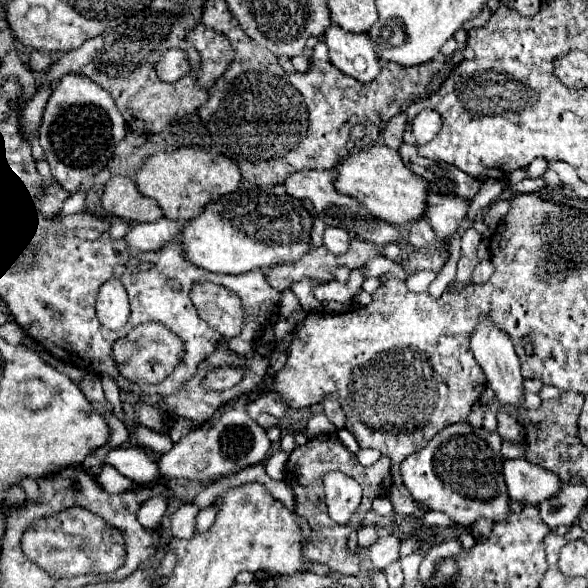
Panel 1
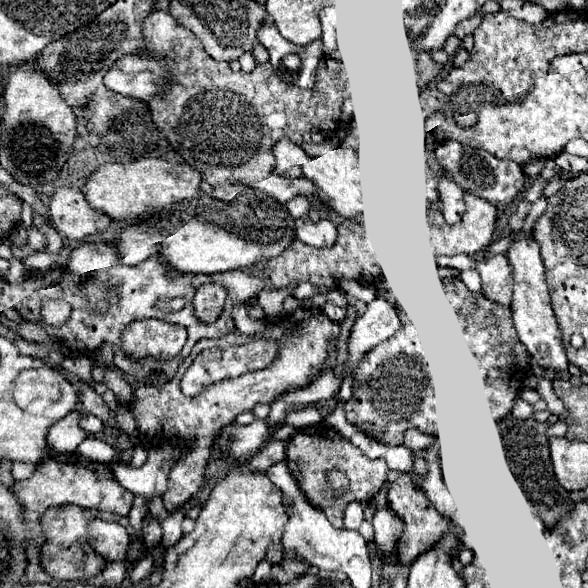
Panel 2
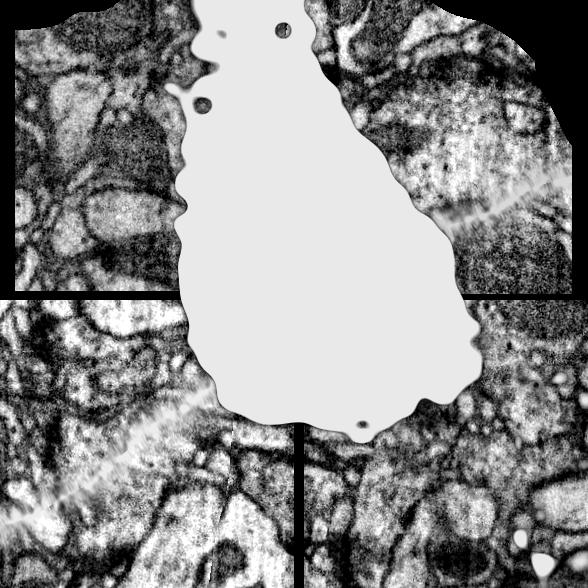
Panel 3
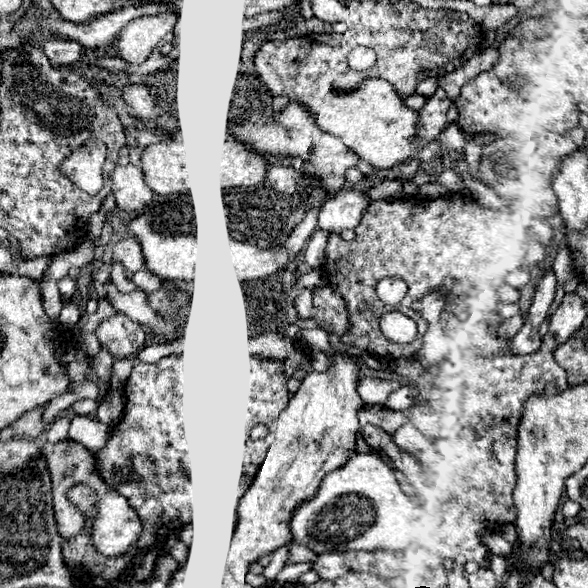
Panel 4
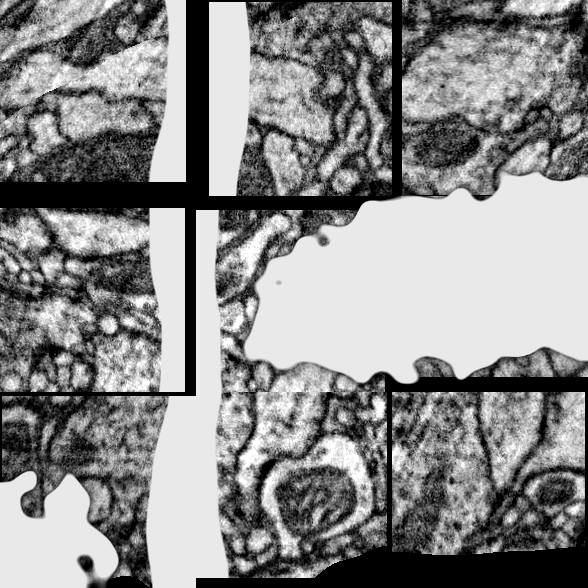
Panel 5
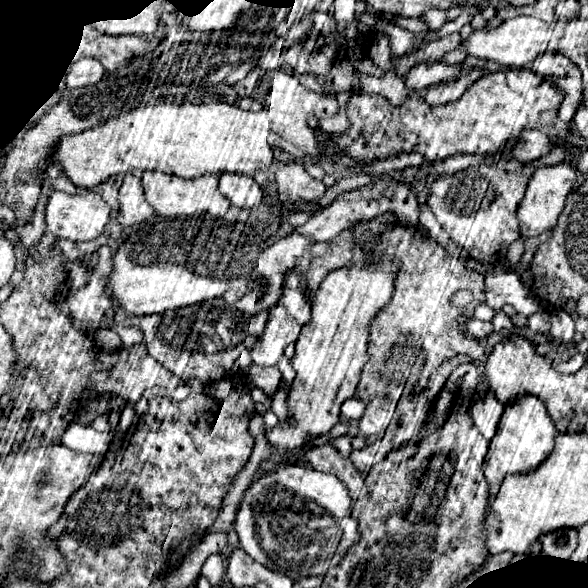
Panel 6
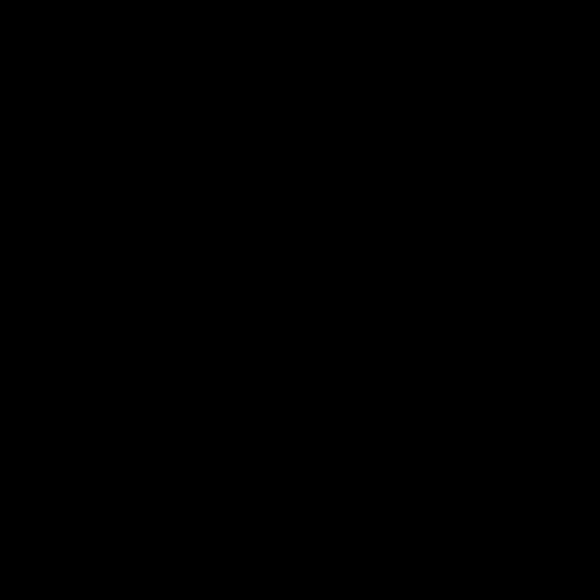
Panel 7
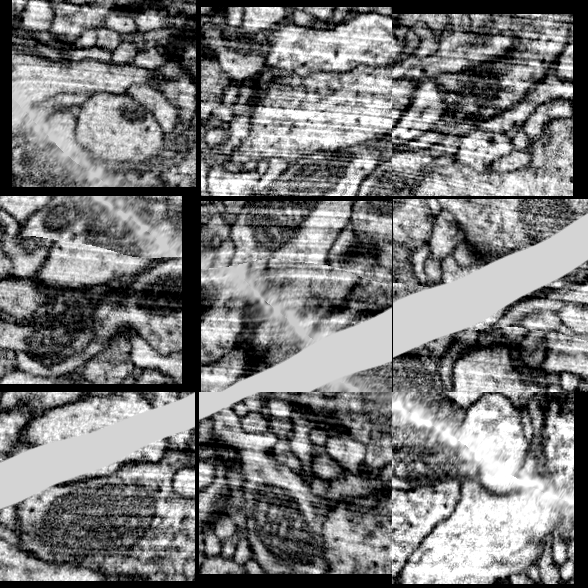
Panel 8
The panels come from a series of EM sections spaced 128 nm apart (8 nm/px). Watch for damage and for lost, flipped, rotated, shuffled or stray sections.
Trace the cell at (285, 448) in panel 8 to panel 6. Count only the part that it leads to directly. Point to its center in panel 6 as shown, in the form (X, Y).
(279, 398)

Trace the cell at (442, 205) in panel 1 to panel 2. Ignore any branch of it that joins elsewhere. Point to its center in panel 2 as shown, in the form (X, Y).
(361, 252)

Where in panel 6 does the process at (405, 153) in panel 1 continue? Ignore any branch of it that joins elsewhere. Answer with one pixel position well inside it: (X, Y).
(477, 207)

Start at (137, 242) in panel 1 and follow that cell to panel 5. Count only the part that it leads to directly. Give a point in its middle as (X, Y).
(30, 232)

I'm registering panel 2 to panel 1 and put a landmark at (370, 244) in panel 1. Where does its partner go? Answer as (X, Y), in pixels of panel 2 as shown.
(361, 242)

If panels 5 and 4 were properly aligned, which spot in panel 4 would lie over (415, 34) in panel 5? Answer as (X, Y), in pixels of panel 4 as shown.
(476, 51)

